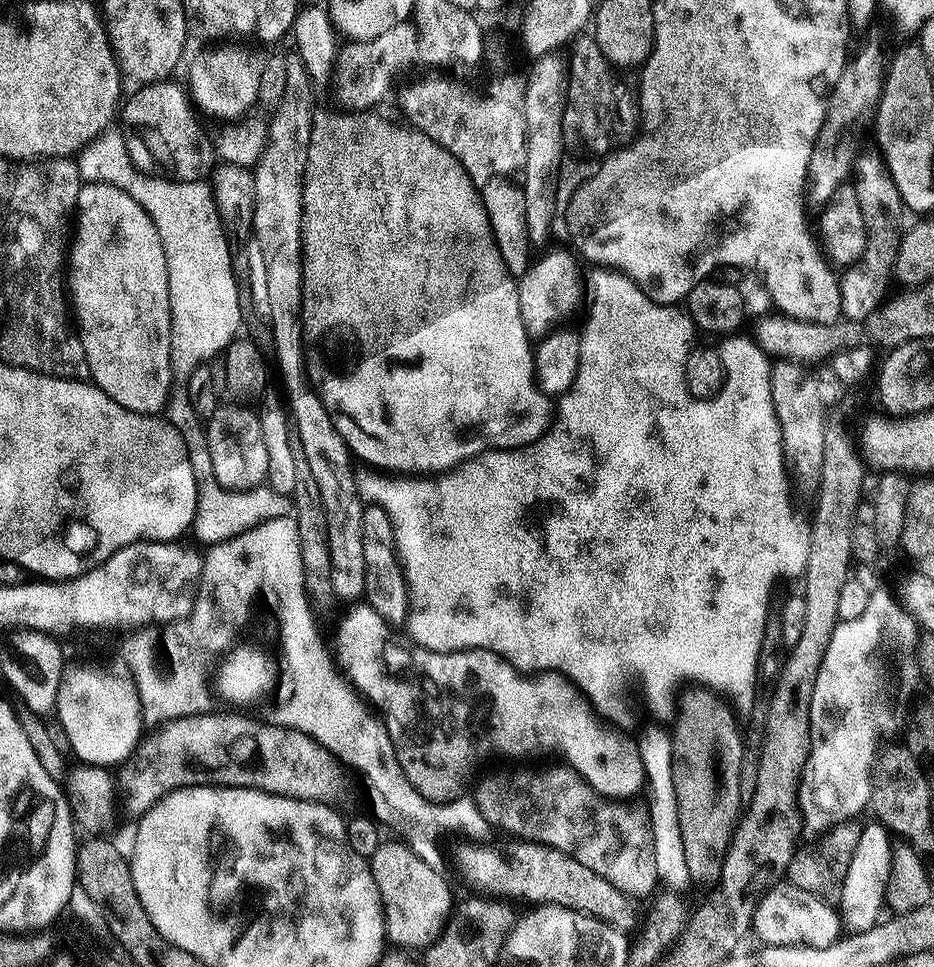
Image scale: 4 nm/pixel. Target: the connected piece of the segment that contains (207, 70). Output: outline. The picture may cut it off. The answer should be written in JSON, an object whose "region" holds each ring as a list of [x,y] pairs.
{"region":[[[220,44],[217,48],[204,48],[188,64],[188,84],[192,87],[191,99],[195,105],[216,115],[228,116],[224,118],[240,118],[251,104],[257,103],[256,94],[258,92],[258,82],[264,69],[265,57],[259,56],[252,48],[247,48],[244,44]]]}

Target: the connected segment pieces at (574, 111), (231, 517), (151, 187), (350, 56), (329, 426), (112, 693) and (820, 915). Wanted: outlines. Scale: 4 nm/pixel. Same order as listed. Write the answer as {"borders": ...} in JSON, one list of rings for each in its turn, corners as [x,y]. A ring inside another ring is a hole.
{"borders":[[[[584,34],[571,41],[572,57],[566,60],[566,87],[562,134],[569,149],[589,148],[590,153],[607,154],[623,145],[633,135],[638,124],[634,100],[628,97],[628,88],[620,84],[617,73],[591,35]],[[629,135],[629,136],[628,136]],[[628,136],[628,137],[627,137]]],[[[176,386],[171,389],[166,405],[166,419],[168,423],[174,426],[174,430],[178,430],[178,434],[186,446],[186,454],[190,458],[190,470],[194,470],[196,519],[192,521],[191,531],[196,532],[197,538],[204,543],[204,546],[226,542],[227,539],[234,538],[270,518],[287,516],[293,511],[291,496],[278,494],[272,488],[261,487],[258,494],[232,492],[229,488],[221,486],[218,478],[214,478],[214,462],[210,462],[208,434],[201,416],[194,410],[192,403],[188,401],[187,387],[180,386],[178,388]]],[[[116,126],[100,129],[75,157],[81,181],[87,183],[106,183],[117,187],[130,196],[149,215],[158,230],[162,250],[166,254],[168,271],[168,297],[170,298],[170,318],[172,337],[170,338],[170,358],[172,375],[177,381],[187,382],[198,367],[221,355],[224,349],[237,339],[242,321],[238,308],[238,288],[232,273],[234,255],[228,249],[227,236],[218,218],[216,203],[212,197],[211,183],[204,180],[177,180],[160,176],[143,176],[132,165],[132,156],[124,145],[124,136]]],[[[408,22],[390,26],[390,30],[386,30],[386,34],[378,34],[378,38],[341,43],[334,61],[336,69],[332,72],[337,102],[348,110],[375,109],[372,107],[387,94],[396,68],[416,59],[416,29]]],[[[292,54],[284,61],[286,66],[286,85],[283,96],[273,109],[272,118],[267,121],[268,135],[265,138],[263,151],[254,165],[255,208],[252,215],[251,235],[258,250],[262,250],[262,258],[266,261],[267,323],[271,327],[271,347],[276,347],[276,360],[280,363],[280,376],[284,379],[284,388],[288,391],[286,404],[290,409],[290,418],[302,438],[303,451],[307,457],[314,479],[318,482],[319,493],[326,510],[326,530],[330,546],[330,582],[334,586],[337,601],[352,600],[356,602],[365,595],[366,557],[362,550],[362,518],[365,503],[360,499],[356,489],[356,472],[351,468],[354,457],[349,452],[342,434],[332,421],[332,415],[320,400],[320,394],[313,388],[306,371],[306,349],[302,339],[302,321],[300,307],[304,305],[304,255],[302,254],[302,204],[304,201],[304,174],[308,157],[309,134],[312,131],[312,109],[310,110],[310,80],[305,61]]],[[[123,659],[113,664],[84,662],[65,667],[60,675],[55,719],[70,738],[71,755],[77,761],[101,766],[119,766],[135,753],[142,739],[140,695],[132,671]],[[113,764],[113,765],[112,765]]],[[[780,882],[767,889],[755,901],[750,928],[753,933],[756,931],[761,945],[804,944],[806,947],[826,947],[841,938],[842,917],[831,903],[819,900],[814,894],[810,894],[806,890],[798,890],[790,883]]]]}

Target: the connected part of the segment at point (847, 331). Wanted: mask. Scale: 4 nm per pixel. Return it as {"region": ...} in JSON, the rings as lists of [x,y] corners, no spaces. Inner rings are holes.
{"region":[[[774,312],[772,316],[760,319],[756,324],[754,341],[768,357],[797,364],[827,361],[844,349],[861,348],[867,345],[863,334],[864,324],[860,320],[844,317],[830,324],[808,323]]]}

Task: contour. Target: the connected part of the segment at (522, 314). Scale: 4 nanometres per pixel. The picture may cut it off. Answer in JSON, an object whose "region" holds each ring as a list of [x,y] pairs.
{"region":[[[552,250],[536,259],[519,277],[516,288],[516,300],[520,323],[527,337],[543,338],[559,324],[568,319],[580,306],[586,296],[586,284],[583,271],[574,260],[571,251]]]}

